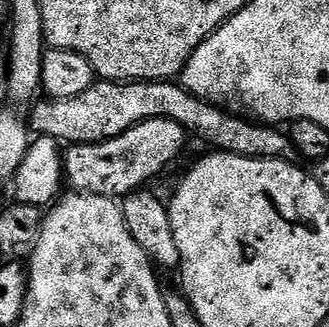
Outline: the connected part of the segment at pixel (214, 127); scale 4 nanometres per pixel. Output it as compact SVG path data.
M98 79L83 94L75 98L50 100L41 98L32 105L27 119L30 129L37 136L49 136L52 140L66 145L98 144L119 134L127 134L131 126L147 122L151 118L171 118L179 122L186 133L206 140L210 149L230 152L236 156L246 156L252 160L288 160L298 159L299 153L288 135L280 127L264 122L254 122L240 114L234 114L198 96L192 96L180 83L173 80L102 80Z

